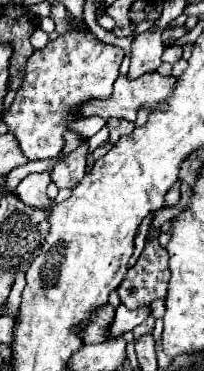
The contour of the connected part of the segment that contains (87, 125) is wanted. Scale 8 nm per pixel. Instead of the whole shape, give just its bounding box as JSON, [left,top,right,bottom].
[68,116,106,138]

